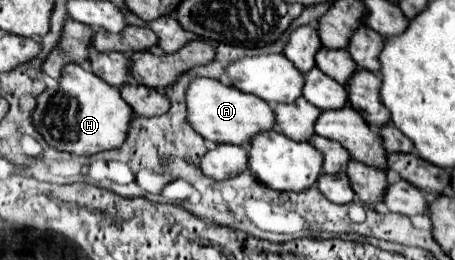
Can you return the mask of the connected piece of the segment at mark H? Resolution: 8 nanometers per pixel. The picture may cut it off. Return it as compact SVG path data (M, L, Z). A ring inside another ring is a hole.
M66 64L56 90L44 90L36 98L32 124L48 146L78 156L92 156L102 150L118 148L124 142L132 108L122 100L118 88L108 86L86 66Z

